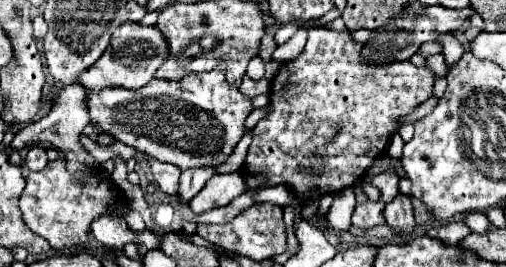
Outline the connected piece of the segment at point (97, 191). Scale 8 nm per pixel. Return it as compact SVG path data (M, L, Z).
M65 160L49 162L42 171L26 177L26 187L20 197L20 209L26 225L34 233L42 235L56 251L88 243L90 223L94 219L102 215L124 215L124 209L128 209L128 199L108 178L102 171L97 171L88 178L88 183L78 183L69 174Z

